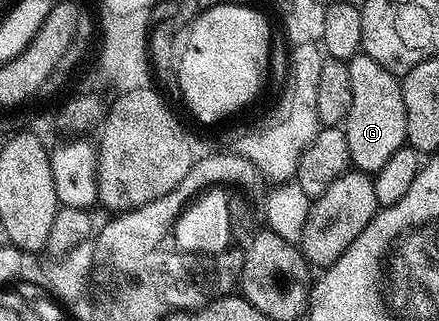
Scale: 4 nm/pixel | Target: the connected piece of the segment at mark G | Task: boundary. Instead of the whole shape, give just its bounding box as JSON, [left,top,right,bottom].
[345,54,407,174]

